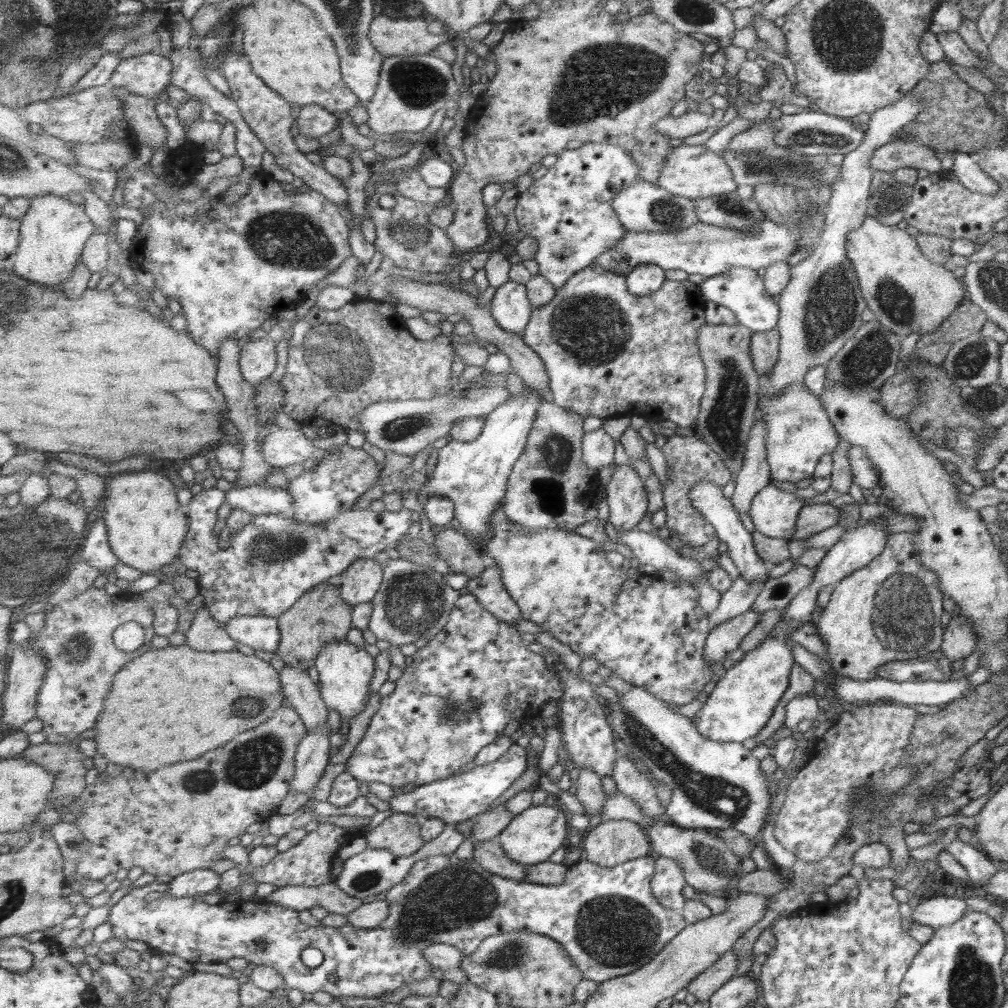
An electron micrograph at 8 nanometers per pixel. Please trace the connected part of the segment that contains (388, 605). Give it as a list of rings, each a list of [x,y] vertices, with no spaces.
[[[390,560],[386,564],[386,580],[373,600],[374,612],[371,631],[380,641],[388,641],[398,647],[416,644],[420,640],[435,639],[450,622],[450,615],[462,592],[455,590],[444,580],[444,574],[431,566],[416,564],[411,560]]]

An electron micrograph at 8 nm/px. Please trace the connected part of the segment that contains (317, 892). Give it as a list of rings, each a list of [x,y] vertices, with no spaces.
[[[336,881],[321,887],[280,885],[269,897],[274,903],[300,912],[323,906],[331,913],[344,916],[350,916],[364,904],[364,899],[352,896],[338,886]]]

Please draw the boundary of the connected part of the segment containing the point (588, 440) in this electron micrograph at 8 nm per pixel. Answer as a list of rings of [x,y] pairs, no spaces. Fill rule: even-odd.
[[[602,427],[585,434],[585,461],[596,469],[616,462],[616,440]]]

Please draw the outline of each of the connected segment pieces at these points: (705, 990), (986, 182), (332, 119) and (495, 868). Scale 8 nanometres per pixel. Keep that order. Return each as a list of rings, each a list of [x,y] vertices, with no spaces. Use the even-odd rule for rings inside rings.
[[[732,949],[725,952],[713,967],[706,969],[690,984],[689,992],[702,1001],[709,1000],[723,984],[735,976],[739,966],[736,956],[737,954]]]
[[[953,151],[954,165],[950,170],[955,177],[972,192],[979,192],[984,196],[994,196],[1002,185],[982,172],[975,155]]]
[[[319,104],[303,106],[298,115],[298,128],[308,137],[326,136],[338,126],[338,116]]]
[[[498,839],[473,843],[475,845],[474,859],[484,868],[503,877],[527,881],[527,866],[516,862],[505,851],[505,848]]]

